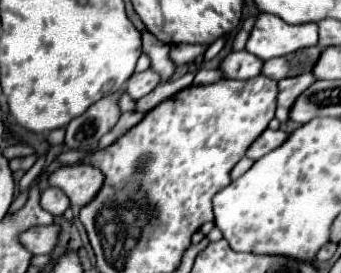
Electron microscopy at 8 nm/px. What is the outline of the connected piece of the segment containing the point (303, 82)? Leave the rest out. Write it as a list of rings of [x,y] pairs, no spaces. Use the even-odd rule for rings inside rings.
[[[300,74],[294,78],[284,78],[278,82],[278,106],[276,106],[276,118],[280,122],[288,120],[288,112],[294,104],[294,100],[314,82],[316,78],[312,74]]]

